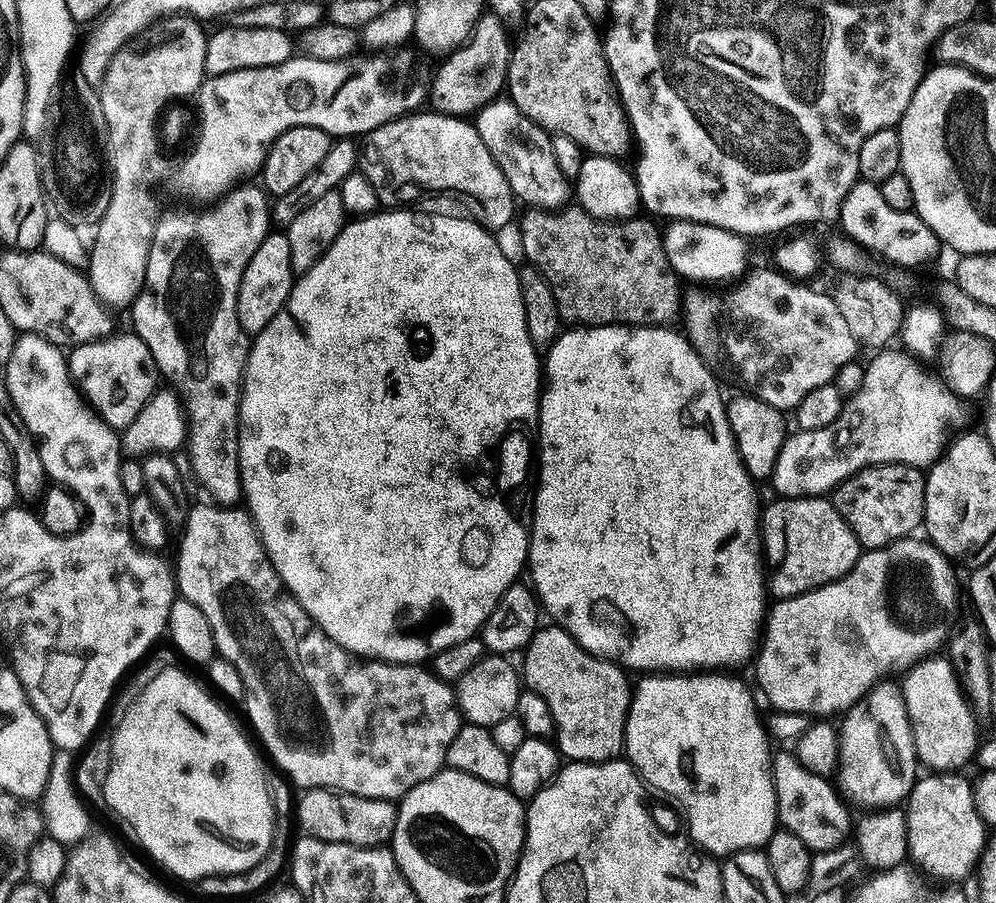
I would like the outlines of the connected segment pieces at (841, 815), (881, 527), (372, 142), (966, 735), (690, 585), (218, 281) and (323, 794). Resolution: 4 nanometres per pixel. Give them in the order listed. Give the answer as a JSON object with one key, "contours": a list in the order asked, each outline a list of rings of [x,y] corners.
{"contours":[[[[777,751],[773,755],[772,780],[775,782],[779,825],[796,834],[814,854],[837,851],[847,836],[849,839],[852,817],[847,812],[845,801],[827,777],[810,773],[797,762],[791,751]]],[[[873,464],[861,468],[852,476],[848,476],[841,484],[836,485],[831,493],[832,505],[842,514],[842,518],[850,526],[850,530],[858,538],[861,549],[884,548],[895,540],[911,537],[915,528],[924,523],[924,481],[925,473],[908,464]]],[[[416,110],[396,120],[378,126],[363,137],[364,145],[358,148],[358,168],[374,186],[381,205],[388,210],[415,210],[429,212],[432,216],[453,216],[473,220],[489,230],[504,230],[517,215],[518,201],[506,182],[506,174],[498,162],[486,150],[475,123],[458,116],[447,116],[431,110]]],[[[925,658],[908,669],[902,691],[912,727],[916,759],[936,774],[952,774],[978,752],[975,717],[964,700],[960,681],[952,661],[947,658]]],[[[602,324],[602,325],[599,325],[599,326],[572,326],[572,327],[569,327],[569,328],[568,328],[568,329],[567,329],[567,330],[564,330],[564,331],[561,331],[561,333],[560,333],[560,336],[559,336],[559,337],[558,337],[558,338],[557,338],[557,340],[555,340],[555,342],[553,342],[553,344],[552,344],[552,346],[551,346],[551,348],[549,348],[549,349],[547,349],[547,352],[546,352],[546,383],[545,383],[545,384],[544,384],[544,385],[543,385],[543,388],[542,388],[542,395],[541,395],[541,397],[540,397],[540,427],[539,427],[539,429],[538,429],[538,480],[539,480],[539,476],[540,476],[540,489],[538,489],[538,490],[537,490],[537,492],[536,492],[536,489],[535,489],[535,492],[534,492],[534,499],[533,499],[533,500],[532,500],[532,501],[531,501],[531,504],[530,504],[530,512],[531,512],[531,508],[532,508],[532,520],[531,520],[531,516],[530,516],[530,531],[529,531],[529,533],[528,533],[528,562],[527,562],[527,565],[526,565],[526,572],[527,572],[527,575],[529,575],[529,574],[530,574],[530,575],[532,575],[532,580],[531,580],[531,579],[530,579],[530,584],[531,584],[531,587],[532,587],[532,588],[533,588],[533,589],[534,589],[534,591],[535,591],[535,593],[536,593],[536,595],[537,595],[537,597],[538,597],[538,600],[539,600],[539,603],[540,603],[540,604],[541,604],[541,605],[542,605],[542,608],[543,608],[543,611],[544,611],[544,612],[545,612],[545,613],[547,613],[547,615],[548,615],[548,612],[549,612],[549,614],[550,614],[550,615],[552,615],[552,616],[553,616],[553,618],[554,618],[554,619],[556,619],[556,620],[553,620],[553,621],[555,621],[555,623],[556,623],[556,624],[557,624],[557,625],[559,625],[559,627],[562,627],[562,628],[565,628],[565,629],[566,629],[566,631],[567,631],[567,632],[569,632],[569,634],[570,634],[570,635],[572,635],[572,637],[574,637],[574,638],[575,638],[575,639],[576,639],[576,640],[577,640],[577,642],[579,642],[579,643],[580,643],[580,644],[581,644],[581,645],[582,645],[582,647],[584,647],[584,648],[585,648],[585,650],[587,650],[587,651],[588,651],[588,652],[593,652],[593,653],[594,653],[594,654],[595,654],[595,655],[596,655],[596,656],[601,656],[601,658],[602,658],[602,659],[603,659],[603,660],[610,660],[610,661],[612,661],[612,663],[613,663],[613,664],[619,664],[619,665],[620,665],[620,667],[621,667],[621,668],[623,668],[623,669],[625,669],[625,670],[631,670],[631,668],[633,668],[633,670],[634,670],[634,671],[636,671],[636,672],[640,672],[640,673],[639,673],[639,674],[692,674],[692,673],[695,673],[695,672],[696,672],[696,671],[697,671],[697,670],[736,670],[736,669],[732,669],[732,668],[736,668],[736,667],[738,667],[738,666],[739,666],[739,664],[744,664],[744,663],[746,663],[746,662],[747,662],[747,660],[748,660],[748,659],[749,659],[749,660],[748,660],[748,663],[749,663],[749,661],[751,661],[751,660],[752,660],[752,659],[753,659],[753,656],[754,656],[754,653],[755,653],[755,652],[756,652],[756,651],[757,651],[757,648],[758,648],[758,645],[759,645],[759,644],[760,644],[760,643],[761,643],[761,640],[762,640],[762,629],[763,629],[763,628],[764,628],[764,627],[765,627],[765,624],[766,624],[766,604],[765,604],[765,608],[764,608],[764,592],[765,592],[765,596],[766,596],[766,564],[765,564],[765,561],[764,561],[764,560],[763,560],[763,559],[762,559],[762,503],[761,503],[761,504],[760,504],[760,500],[759,500],[759,498],[758,498],[758,497],[756,497],[756,488],[757,488],[757,485],[756,485],[756,484],[755,484],[755,483],[754,483],[754,481],[753,481],[753,478],[752,478],[752,475],[750,475],[750,474],[749,474],[749,472],[748,472],[748,471],[747,471],[747,470],[746,470],[746,466],[745,466],[745,465],[744,465],[744,463],[743,463],[743,462],[742,462],[742,458],[741,458],[741,457],[740,457],[740,451],[739,451],[739,450],[738,450],[738,446],[737,446],[737,445],[736,445],[736,439],[735,439],[735,438],[734,438],[734,434],[733,434],[733,433],[732,433],[732,431],[731,431],[731,430],[730,430],[730,422],[729,422],[729,421],[728,421],[728,410],[727,410],[727,407],[726,407],[726,400],[725,400],[725,397],[723,397],[723,398],[722,398],[722,397],[720,397],[720,388],[719,388],[719,386],[718,386],[718,385],[716,385],[716,380],[715,380],[715,378],[714,378],[714,377],[712,377],[712,372],[711,372],[711,370],[710,370],[710,369],[708,369],[708,368],[707,368],[707,366],[706,366],[706,365],[704,365],[704,364],[707,364],[707,363],[706,363],[706,360],[705,360],[705,357],[703,357],[703,356],[701,356],[701,355],[700,355],[700,353],[699,353],[699,352],[697,352],[697,351],[696,351],[696,349],[695,349],[695,348],[693,348],[693,347],[692,347],[692,344],[691,344],[691,342],[690,342],[690,341],[689,341],[689,340],[688,340],[688,338],[687,338],[687,335],[684,335],[684,334],[681,334],[681,333],[680,333],[680,336],[679,336],[679,334],[678,334],[678,333],[676,333],[676,332],[671,332],[671,331],[672,331],[672,330],[673,330],[673,329],[672,329],[672,328],[671,328],[671,327],[668,327],[668,326],[621,326],[621,325],[619,325],[619,324]]],[[[238,186],[227,193],[218,203],[215,203],[209,212],[204,212],[198,216],[180,216],[173,222],[172,228],[176,231],[176,241],[167,244],[164,239],[168,236],[168,228],[164,222],[156,225],[156,239],[150,246],[150,258],[146,262],[146,278],[144,288],[136,296],[136,300],[130,305],[132,312],[132,324],[135,335],[146,342],[150,354],[156,363],[156,371],[161,377],[169,380],[171,391],[180,397],[180,403],[186,417],[186,451],[190,458],[190,466],[195,483],[201,484],[208,491],[207,499],[213,504],[221,506],[236,506],[241,503],[242,489],[240,487],[240,390],[244,379],[244,367],[248,361],[248,350],[250,347],[250,336],[242,330],[238,322],[238,286],[242,282],[242,274],[254,258],[254,250],[262,246],[262,242],[270,231],[270,200],[263,187],[244,188],[248,186]]],[[[309,788],[299,797],[294,808],[294,820],[299,831],[326,842],[353,844],[359,848],[375,848],[389,843],[396,825],[397,805],[378,797],[355,796],[331,788]]]]}

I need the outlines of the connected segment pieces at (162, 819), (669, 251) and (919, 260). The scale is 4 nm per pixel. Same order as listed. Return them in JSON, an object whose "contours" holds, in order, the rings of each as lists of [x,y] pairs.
{"contours":[[[[164,668],[140,693],[136,701],[124,712],[124,717],[116,724],[116,729],[110,735],[110,759],[108,772],[102,778],[102,793],[104,800],[132,827],[136,840],[169,872],[180,880],[199,882],[208,876],[227,876],[233,872],[250,870],[262,858],[266,858],[266,850],[270,850],[270,842],[274,834],[276,811],[270,798],[266,767],[260,761],[261,753],[252,749],[252,744],[240,733],[238,725],[232,721],[232,716],[219,704],[221,701],[207,687],[203,688],[192,676],[187,676],[180,668]]],[[[672,220],[669,228],[663,229],[664,249],[670,266],[677,277],[698,280],[722,280],[745,273],[744,263],[748,252],[744,249],[745,237],[729,232],[727,228],[715,228],[709,224],[699,224],[693,220]]],[[[857,182],[848,191],[846,198],[840,204],[839,227],[843,235],[849,236],[856,244],[867,248],[873,257],[885,256],[892,266],[904,270],[916,270],[919,264],[928,264],[942,249],[942,242],[922,222],[915,211],[903,212],[886,206],[886,198],[882,198],[879,187],[867,182]]]]}

